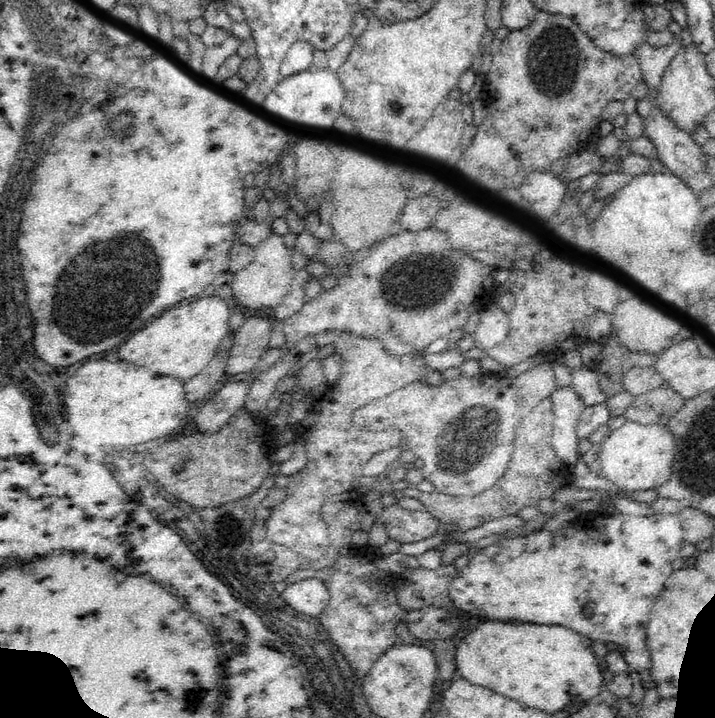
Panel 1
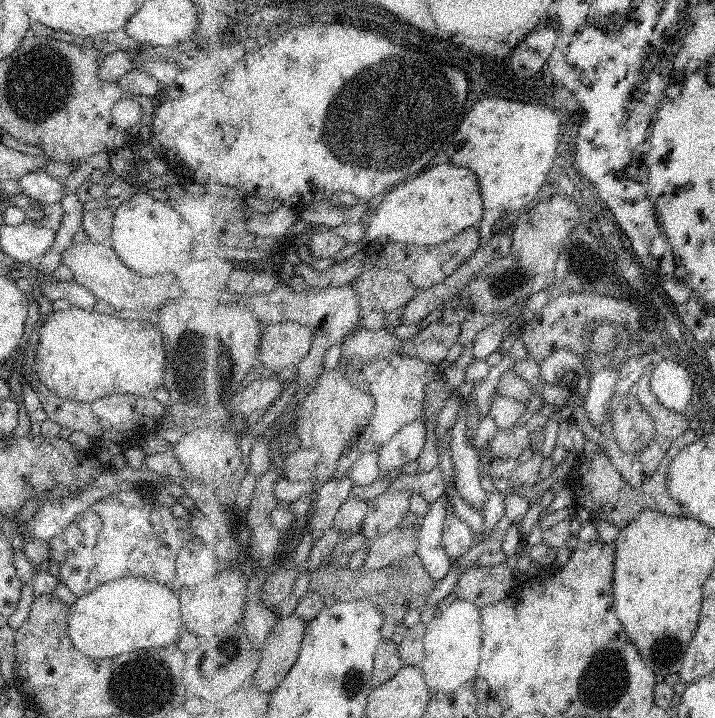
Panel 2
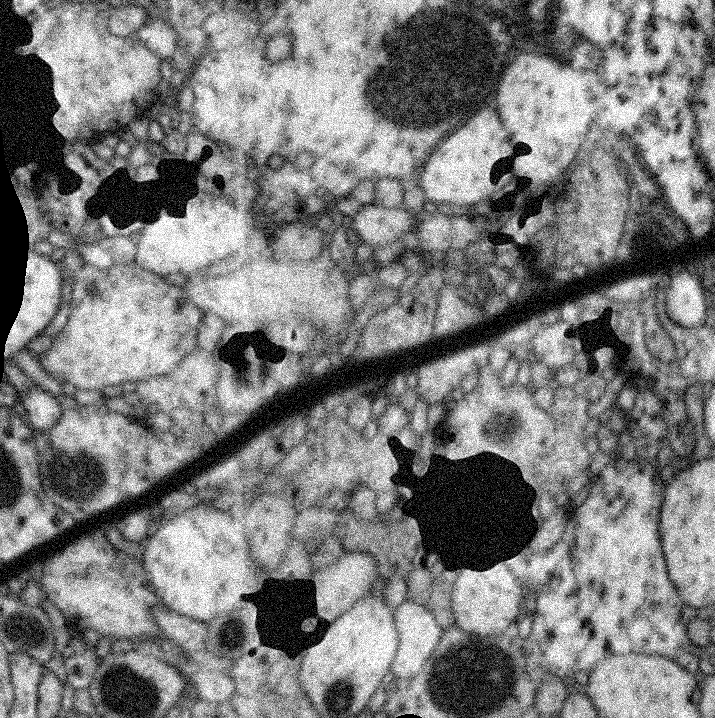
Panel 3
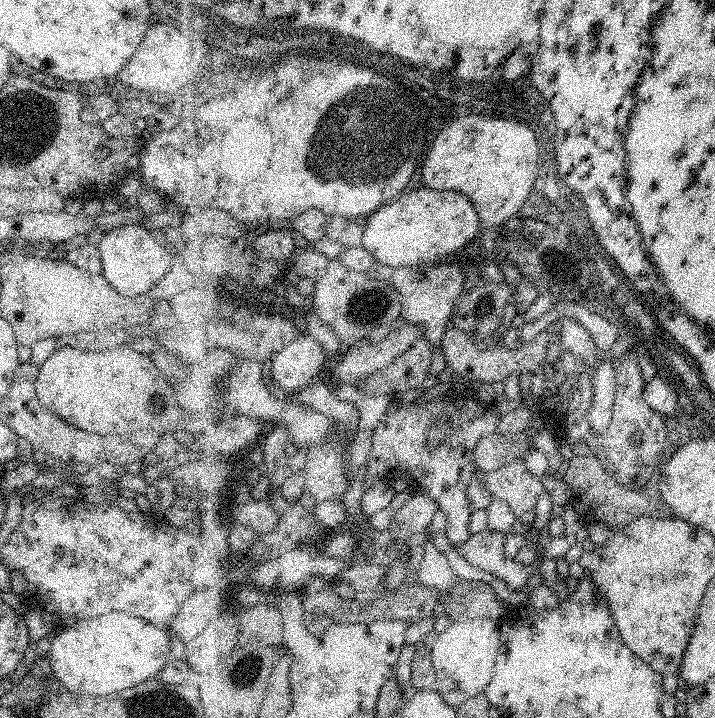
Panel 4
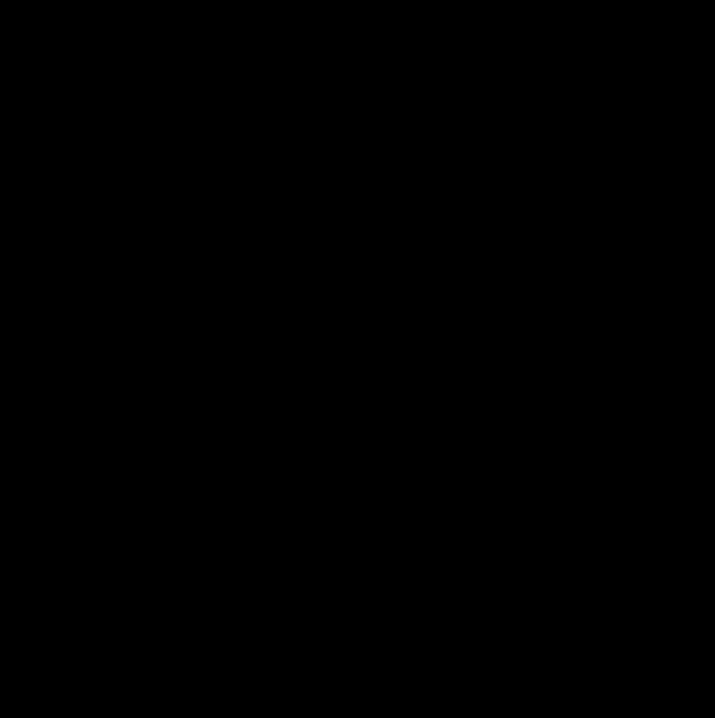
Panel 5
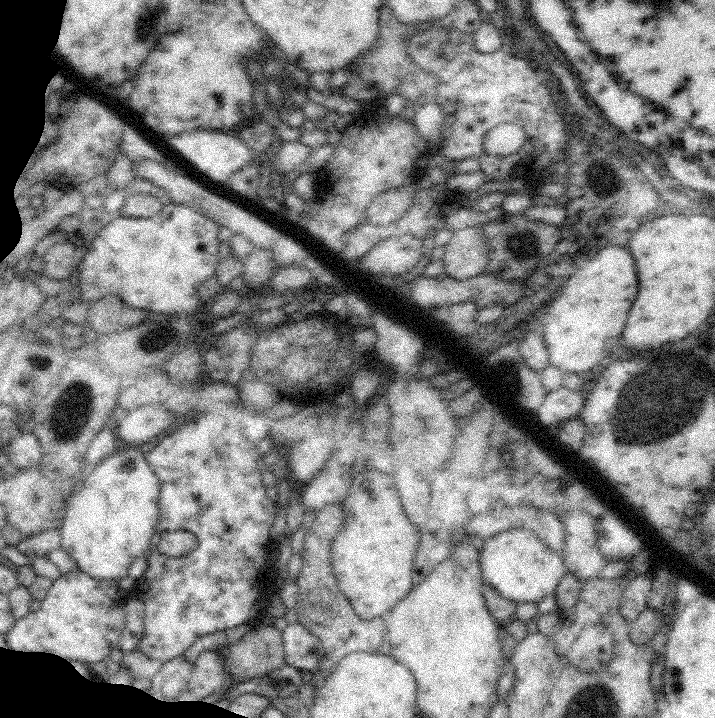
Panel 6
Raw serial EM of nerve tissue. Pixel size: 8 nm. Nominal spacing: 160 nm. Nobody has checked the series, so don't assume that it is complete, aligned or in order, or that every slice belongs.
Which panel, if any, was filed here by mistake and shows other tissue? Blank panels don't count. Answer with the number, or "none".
none

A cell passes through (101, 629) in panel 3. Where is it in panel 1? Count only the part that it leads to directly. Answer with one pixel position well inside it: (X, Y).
(688, 92)

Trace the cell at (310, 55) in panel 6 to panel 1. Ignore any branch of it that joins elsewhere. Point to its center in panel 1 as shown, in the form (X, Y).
(543, 667)

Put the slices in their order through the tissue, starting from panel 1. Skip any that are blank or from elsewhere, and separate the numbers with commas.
1, 3, 2, 4, 6

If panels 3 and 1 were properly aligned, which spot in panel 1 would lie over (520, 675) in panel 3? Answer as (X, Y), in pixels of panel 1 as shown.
(700, 502)

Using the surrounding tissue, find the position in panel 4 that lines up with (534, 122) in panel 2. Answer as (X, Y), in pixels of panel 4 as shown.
(516, 138)

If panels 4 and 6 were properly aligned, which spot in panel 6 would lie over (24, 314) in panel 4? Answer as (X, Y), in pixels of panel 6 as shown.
(423, 660)

